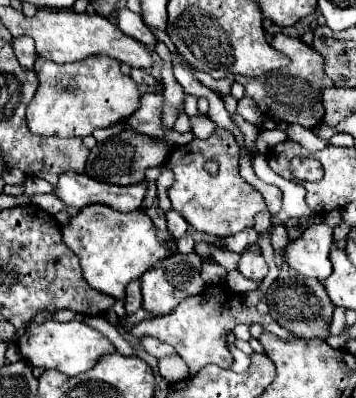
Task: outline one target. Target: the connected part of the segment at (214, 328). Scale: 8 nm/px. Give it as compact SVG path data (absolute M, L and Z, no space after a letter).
M225 283L207 285L203 289L203 293L183 299L173 309L173 313L169 313L165 317L157 317L157 319L143 319L143 321L135 323L131 329L123 327L123 317L117 317L117 325L123 331L129 331L135 337L153 335L155 339L173 345L175 351L181 355L181 359L187 363L191 375L197 375L197 371L201 367L209 365L209 363L215 363L215 365L219 365L223 369L229 369L229 365L233 363L233 357L231 357L231 351L227 347L227 333L237 323L259 324L262 325L265 331L281 335L281 339L293 339L293 335L289 335L285 329L279 329L281 325L277 325L277 321L273 321L265 301L259 301L257 305L249 307L249 305L245 305L243 295L235 293L235 291L227 291Z

